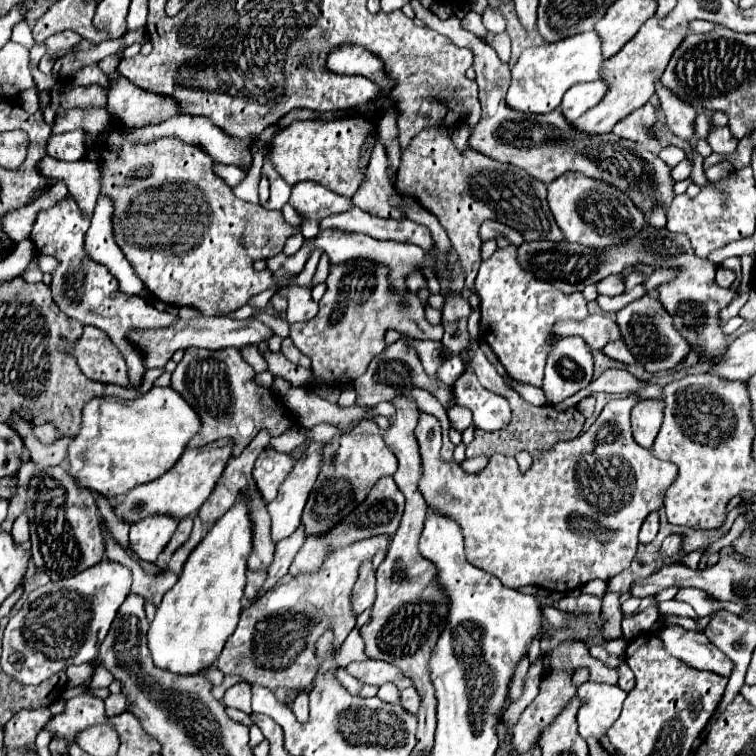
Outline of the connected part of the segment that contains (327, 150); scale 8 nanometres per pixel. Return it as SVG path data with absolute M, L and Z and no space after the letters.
M356 115L336 121L292 121L272 137L268 159L288 185L298 181L316 181L338 195L352 197L354 189L358 189L364 179L364 169L358 169L360 145L372 129L376 129L374 117Z

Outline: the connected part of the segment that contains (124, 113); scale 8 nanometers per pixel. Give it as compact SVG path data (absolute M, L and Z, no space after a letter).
M114 77L108 93L108 113L114 121L122 121L124 127L146 127L162 123L178 115L174 97L158 97L158 93L146 93L122 77Z

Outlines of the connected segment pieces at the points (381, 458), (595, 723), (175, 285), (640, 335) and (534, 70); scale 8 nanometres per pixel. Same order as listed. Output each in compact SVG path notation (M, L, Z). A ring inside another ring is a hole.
M360 421L348 435L334 437L324 447L324 461L318 475L318 481L310 493L310 499L304 507L302 523L308 535L326 533L334 523L338 523L344 515L348 515L358 503L366 499L374 483L382 475L394 475L398 469L396 455L384 445L384 437L376 425L376 421Z
M587 681L578 687L577 695L582 703L577 712L578 733L584 739L602 739L620 717L624 691L620 685Z
M162 137L146 145L126 141L112 151L110 147L106 149L106 139L100 139L98 153L102 171L100 193L114 201L114 239L138 277L160 301L176 307L196 307L204 315L216 315L246 305L252 295L274 285L276 279L270 269L254 271L252 261L282 251L284 241L294 233L294 227L290 227L276 211L240 201L230 185L214 173L216 161L204 153L200 145L184 143L178 137Z
M642 297L638 301L628 303L616 313L616 323L622 329L622 341L650 373L676 367L690 351L690 345L676 333L672 325L672 315L666 313L666 309L662 309L660 301L654 297Z
M592 31L562 39L558 43L542 43L538 47L530 47L512 67L512 85L508 89L506 103L522 113L548 113L560 105L562 95L572 85L600 79L602 63L602 45L598 41L598 33Z

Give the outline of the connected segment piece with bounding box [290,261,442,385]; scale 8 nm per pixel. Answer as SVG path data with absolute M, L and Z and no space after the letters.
M352 261L346 265L332 265L326 279L326 293L320 299L320 311L306 323L294 323L290 337L294 345L310 357L312 375L340 385L340 379L354 383L366 371L366 365L384 351L384 333L388 329L404 329L404 335L416 339L442 341L442 327L430 325L424 317L420 299L410 293L406 305L398 305L396 297L390 297L388 269L370 261Z

